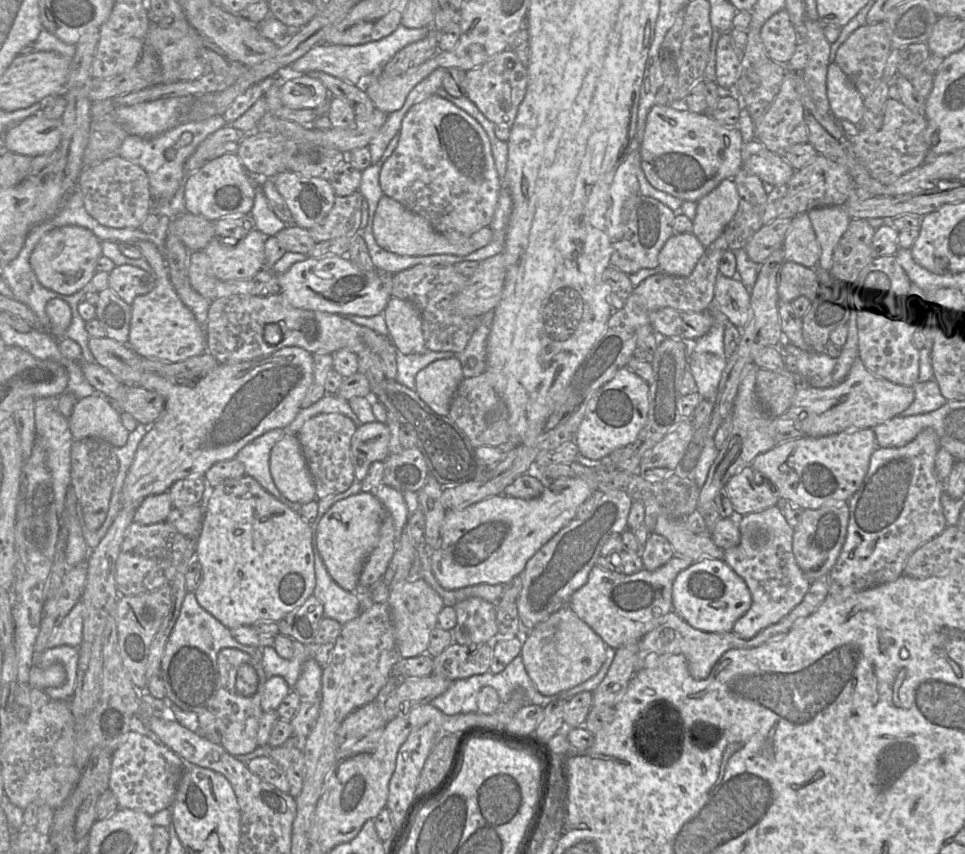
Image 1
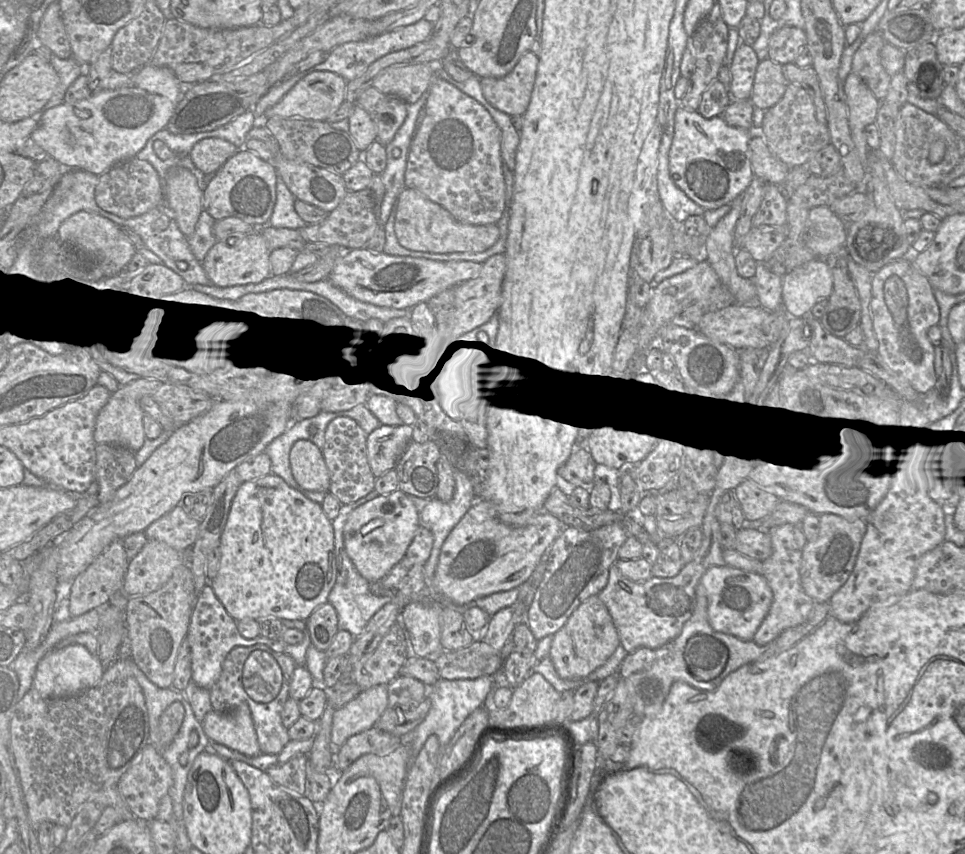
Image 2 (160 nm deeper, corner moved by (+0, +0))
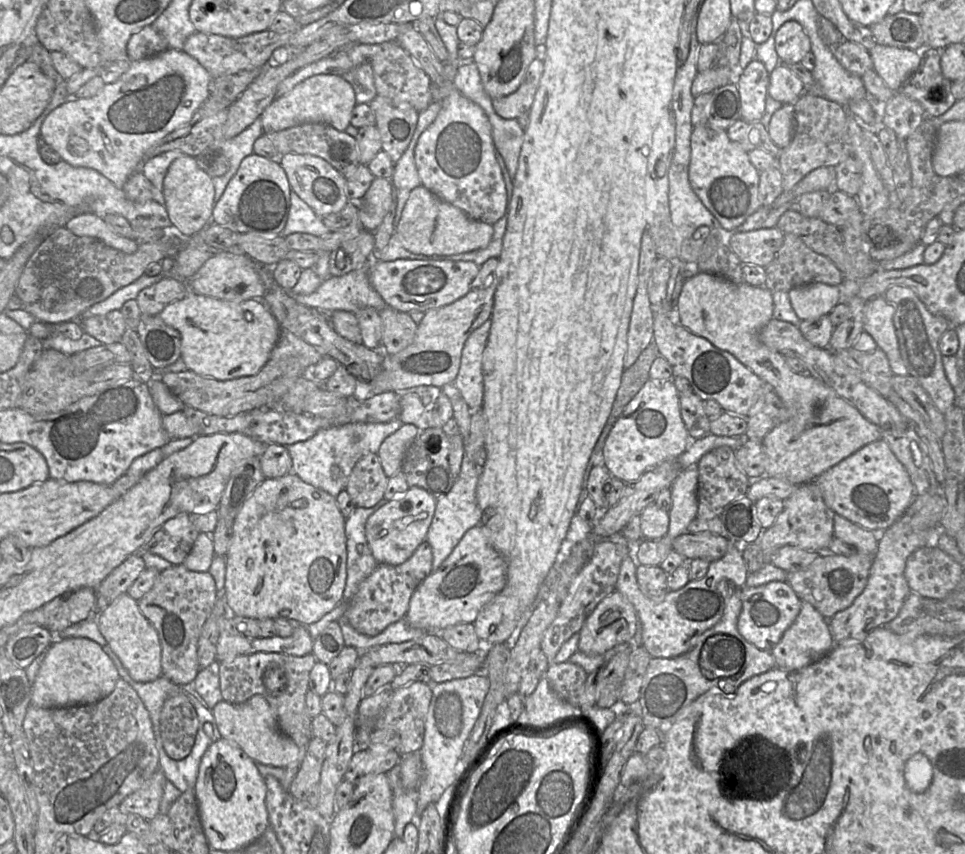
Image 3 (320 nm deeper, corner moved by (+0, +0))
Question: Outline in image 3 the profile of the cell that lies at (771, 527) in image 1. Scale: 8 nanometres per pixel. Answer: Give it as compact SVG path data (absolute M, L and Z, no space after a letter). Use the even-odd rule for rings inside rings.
M801 601L801 608L797 618L771 650L776 663L774 668L785 671L802 669L827 656L835 646L836 643L830 631L829 621L810 603Z

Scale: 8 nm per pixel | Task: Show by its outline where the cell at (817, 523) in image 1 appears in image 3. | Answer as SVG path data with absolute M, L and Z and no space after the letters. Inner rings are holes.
M835 514L834 536L844 543L854 546L856 552L848 556L836 555L830 551L820 553L806 569L789 572L786 580L801 601L810 603L827 620L848 608L864 590L877 550L879 534Z

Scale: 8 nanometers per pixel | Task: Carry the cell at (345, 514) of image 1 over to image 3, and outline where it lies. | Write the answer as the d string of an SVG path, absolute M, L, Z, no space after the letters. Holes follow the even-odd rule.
M413 486L401 496L388 500L371 514L365 524L365 535L372 555L380 564L399 565L409 559L426 540L437 499L426 490Z

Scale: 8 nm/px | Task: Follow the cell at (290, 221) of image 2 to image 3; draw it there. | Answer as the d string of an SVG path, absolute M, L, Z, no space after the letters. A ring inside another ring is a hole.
M291 190L290 208L285 227L280 235L283 237L293 233L307 233L314 236L323 236L331 232L315 212Z

